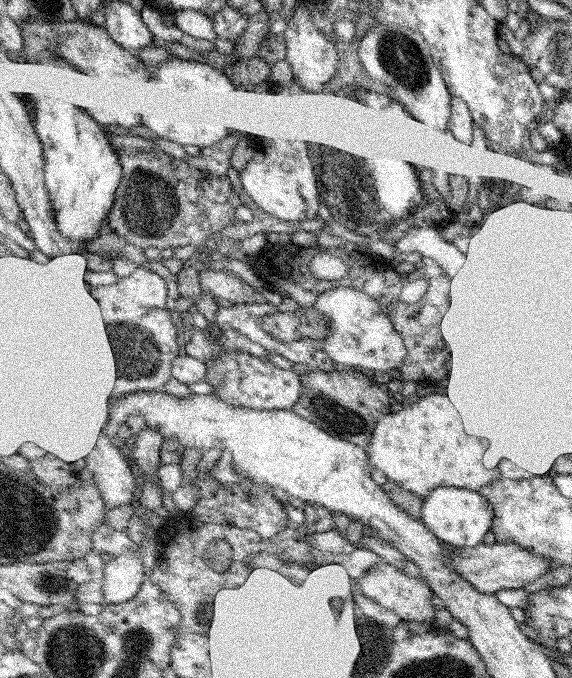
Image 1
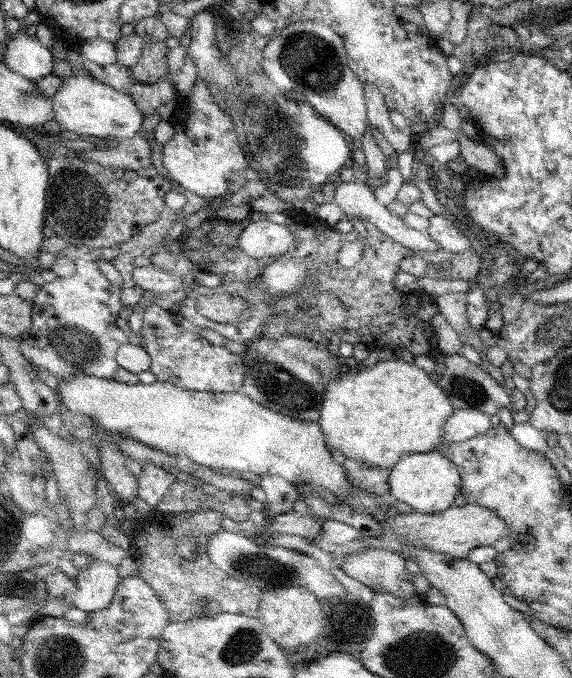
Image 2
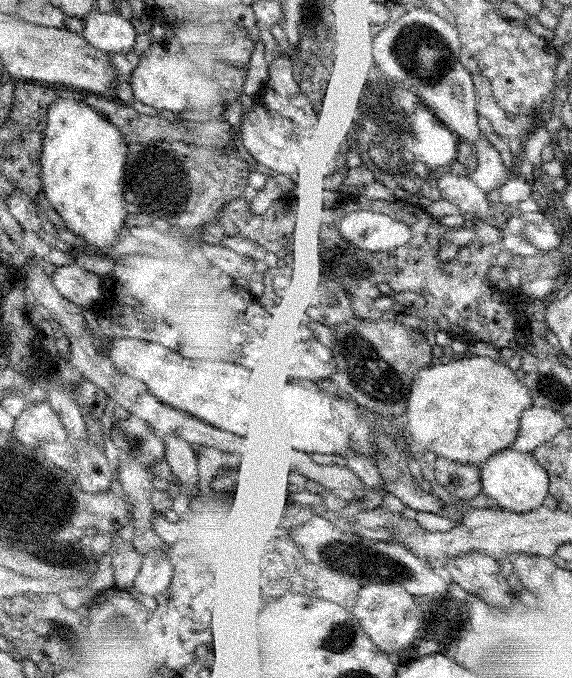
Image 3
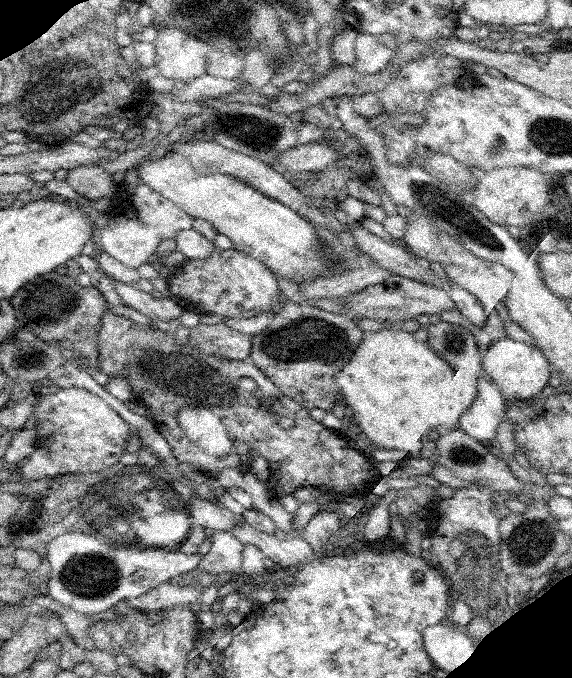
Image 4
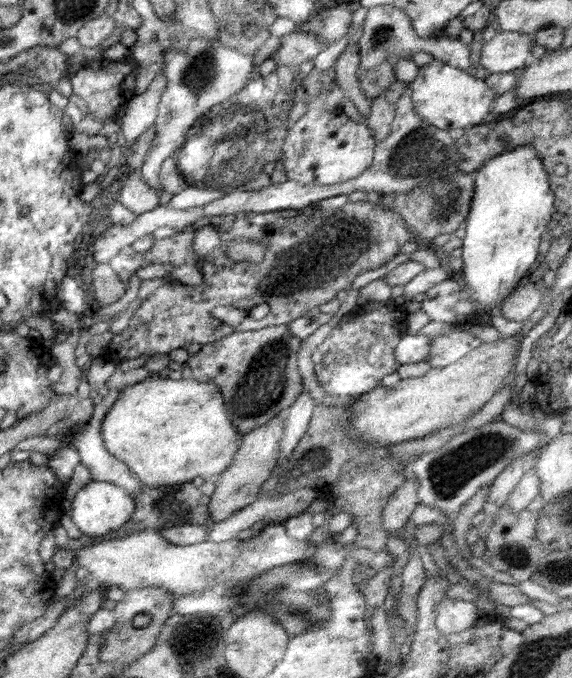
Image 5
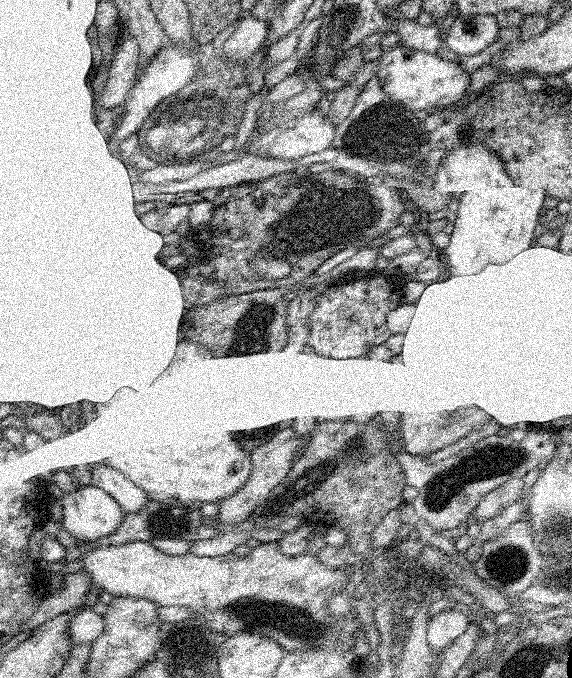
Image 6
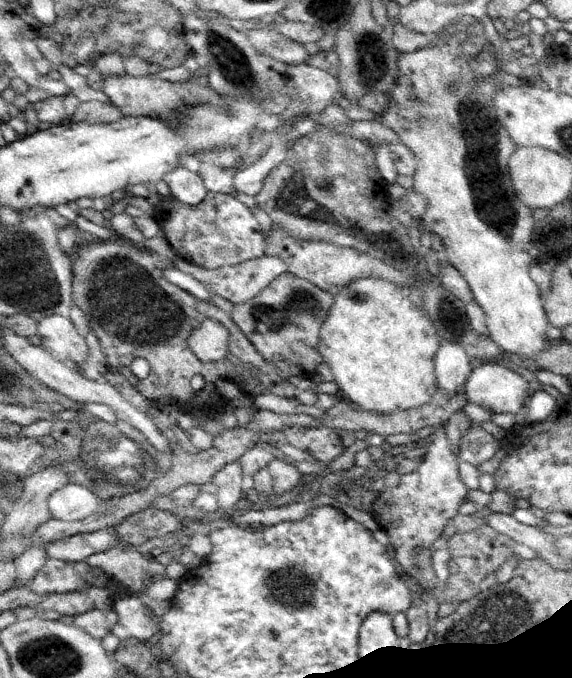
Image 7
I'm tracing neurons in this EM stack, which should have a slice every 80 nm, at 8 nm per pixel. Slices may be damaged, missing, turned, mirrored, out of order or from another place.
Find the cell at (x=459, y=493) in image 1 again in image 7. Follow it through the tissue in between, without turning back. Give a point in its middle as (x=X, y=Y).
(x=498, y=389)

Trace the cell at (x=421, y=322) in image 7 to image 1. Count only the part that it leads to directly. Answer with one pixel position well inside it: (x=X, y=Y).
(x=436, y=441)

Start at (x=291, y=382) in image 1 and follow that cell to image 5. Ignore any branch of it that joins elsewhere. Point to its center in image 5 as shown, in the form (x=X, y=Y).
(x=352, y=361)

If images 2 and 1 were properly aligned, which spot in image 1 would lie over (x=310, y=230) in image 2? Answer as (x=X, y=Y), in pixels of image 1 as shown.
(x=373, y=266)

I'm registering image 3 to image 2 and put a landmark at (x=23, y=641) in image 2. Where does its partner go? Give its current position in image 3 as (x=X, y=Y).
(x=85, y=615)

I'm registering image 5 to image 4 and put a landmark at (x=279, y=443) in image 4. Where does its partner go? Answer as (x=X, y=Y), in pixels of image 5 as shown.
(x=195, y=302)

